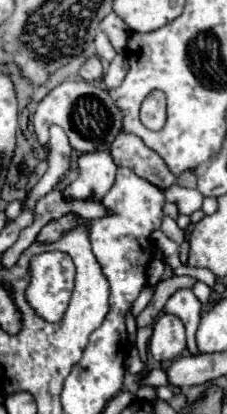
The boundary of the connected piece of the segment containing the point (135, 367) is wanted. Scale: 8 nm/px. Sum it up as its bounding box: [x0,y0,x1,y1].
[127,348,143,374]

